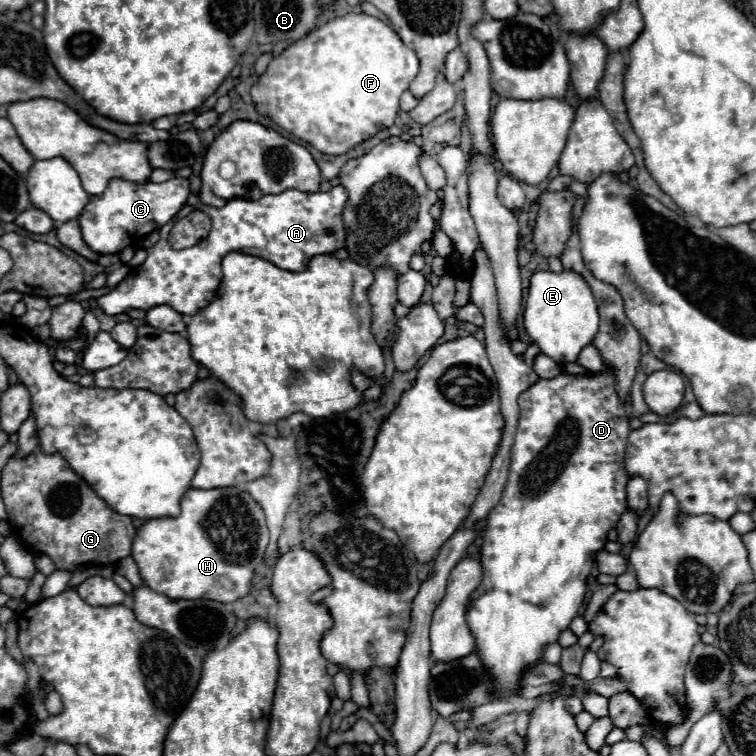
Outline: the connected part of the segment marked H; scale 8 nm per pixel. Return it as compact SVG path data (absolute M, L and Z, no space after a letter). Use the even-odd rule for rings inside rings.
M224 487L224 489L188 489L182 497L182 513L178 517L160 517L160 519L148 519L140 529L138 535L132 543L132 557L140 569L140 575L144 579L144 585L148 585L152 591L162 593L170 599L212 599L212 601L220 601L220 603L232 603L240 597L244 597L250 591L250 581L254 577L254 569L258 567L258 563L264 559L264 551L268 545L268 527L266 527L266 519L264 519L264 511L260 509L260 505L250 497L250 493L246 493L240 487Z

